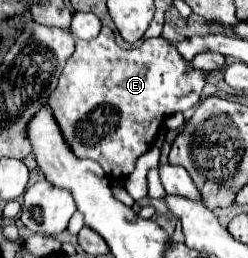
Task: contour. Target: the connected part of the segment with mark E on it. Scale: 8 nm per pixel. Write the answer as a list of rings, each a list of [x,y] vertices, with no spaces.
[[[102,26],[94,40],[76,40],[76,50],[66,60],[58,86],[50,94],[48,104],[78,158],[96,160],[112,180],[124,180],[134,170],[138,156],[144,154],[156,140],[164,120],[174,112],[186,112],[198,104],[208,76],[210,72],[194,68],[164,38],[146,38],[140,48],[122,50],[114,42],[112,28]]]

